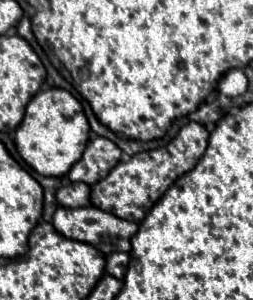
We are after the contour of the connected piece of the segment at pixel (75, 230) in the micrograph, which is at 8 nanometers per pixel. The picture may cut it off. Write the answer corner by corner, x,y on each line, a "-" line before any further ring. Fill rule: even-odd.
95,206
57,208
53,216
53,226
67,238
97,246
103,254
111,254
115,250
129,252
131,238
139,230
139,224
121,220
115,214
109,214
-
113,236
119,236
119,242
105,244
105,238
113,238

